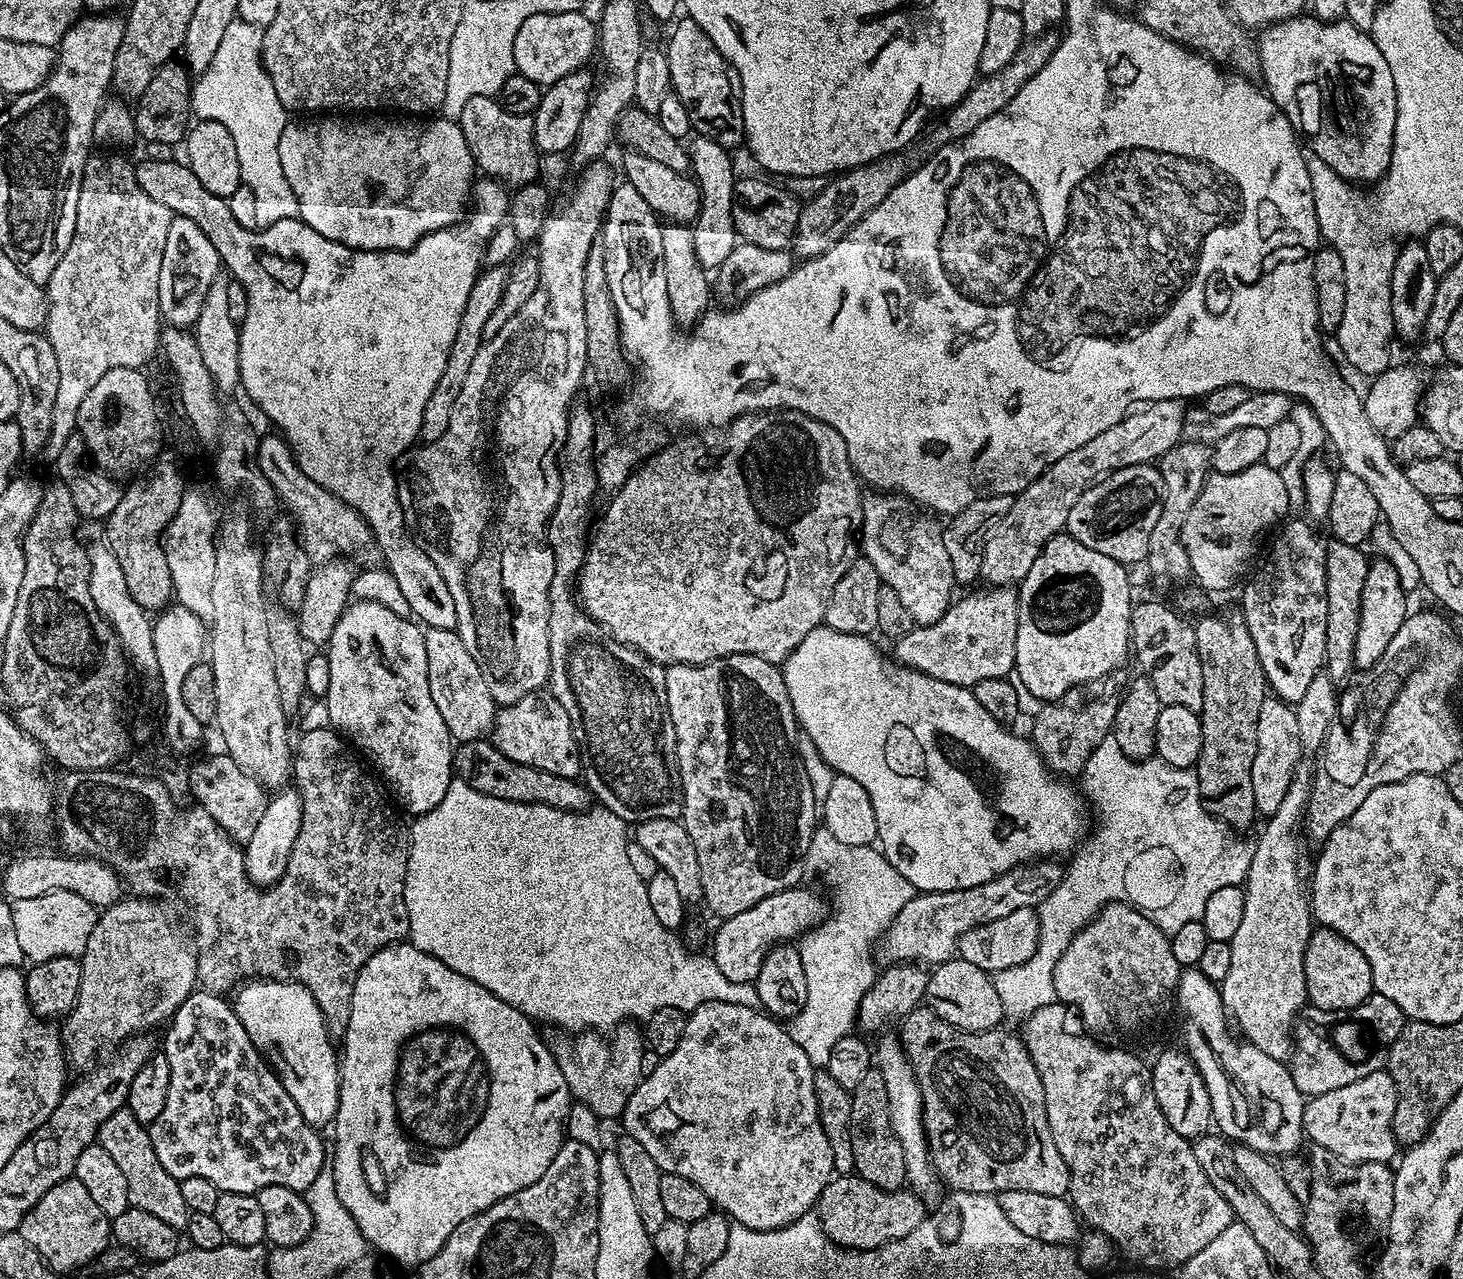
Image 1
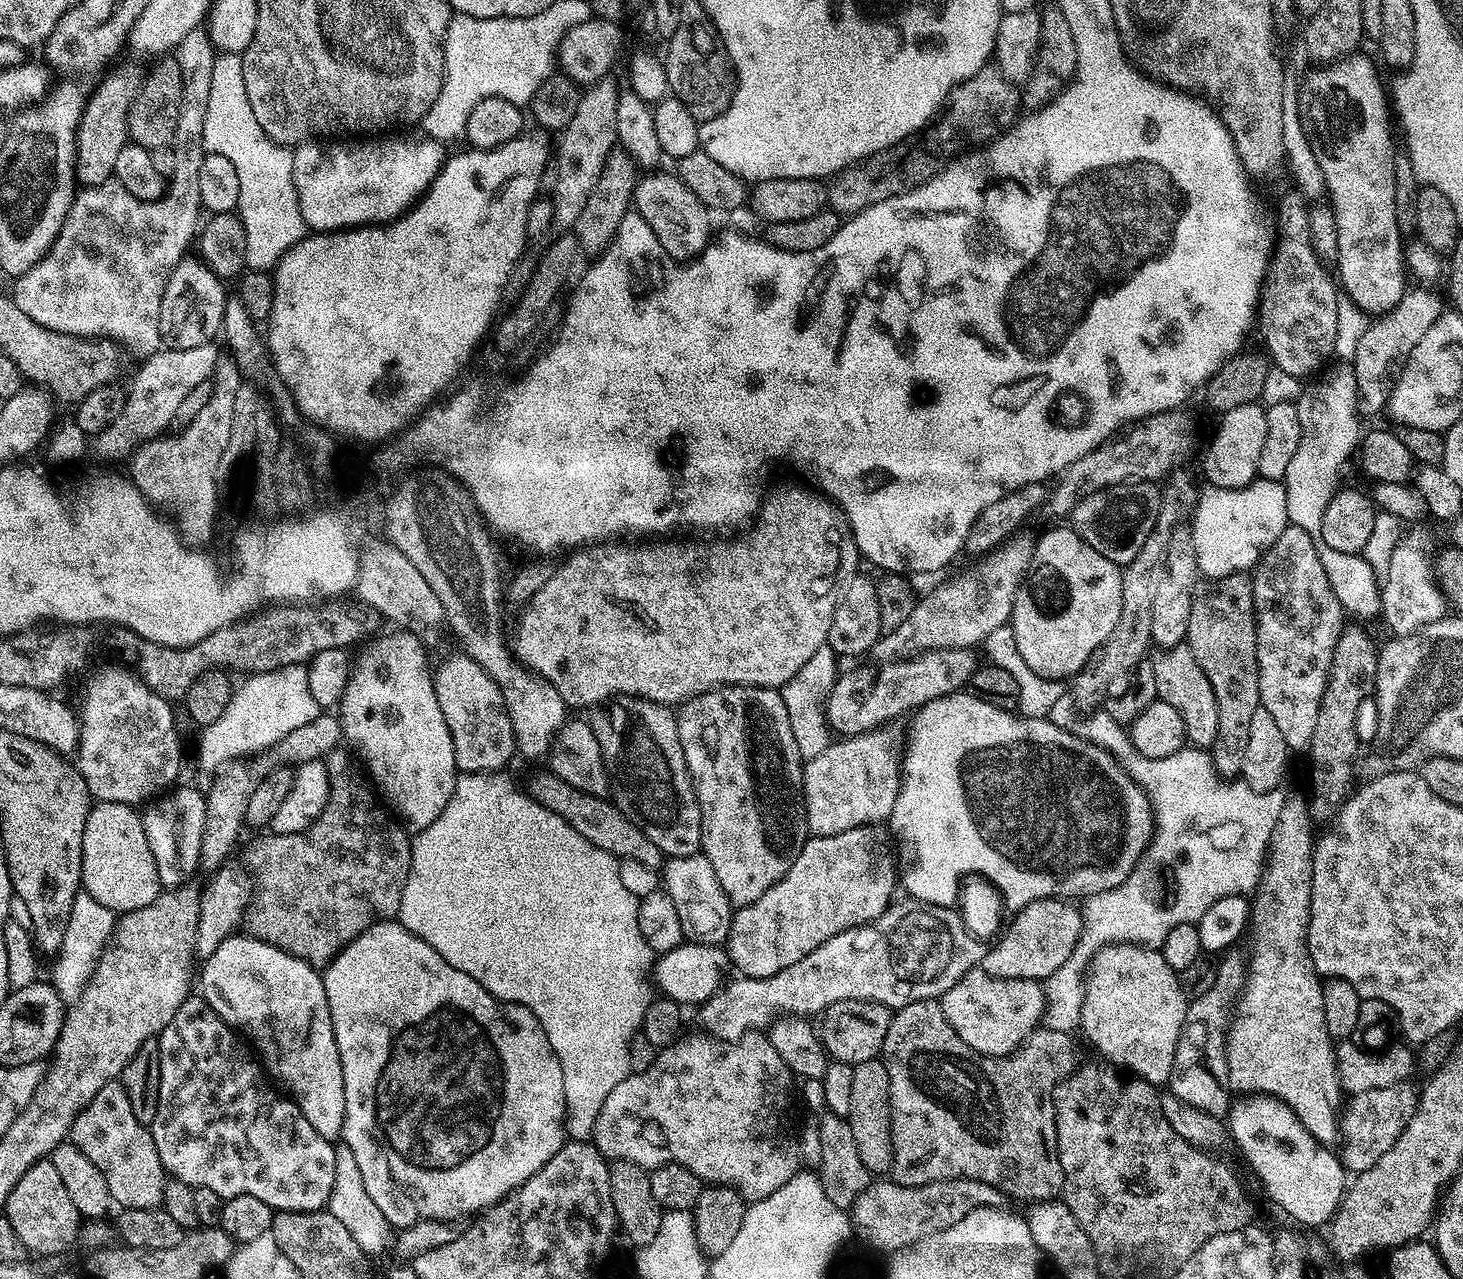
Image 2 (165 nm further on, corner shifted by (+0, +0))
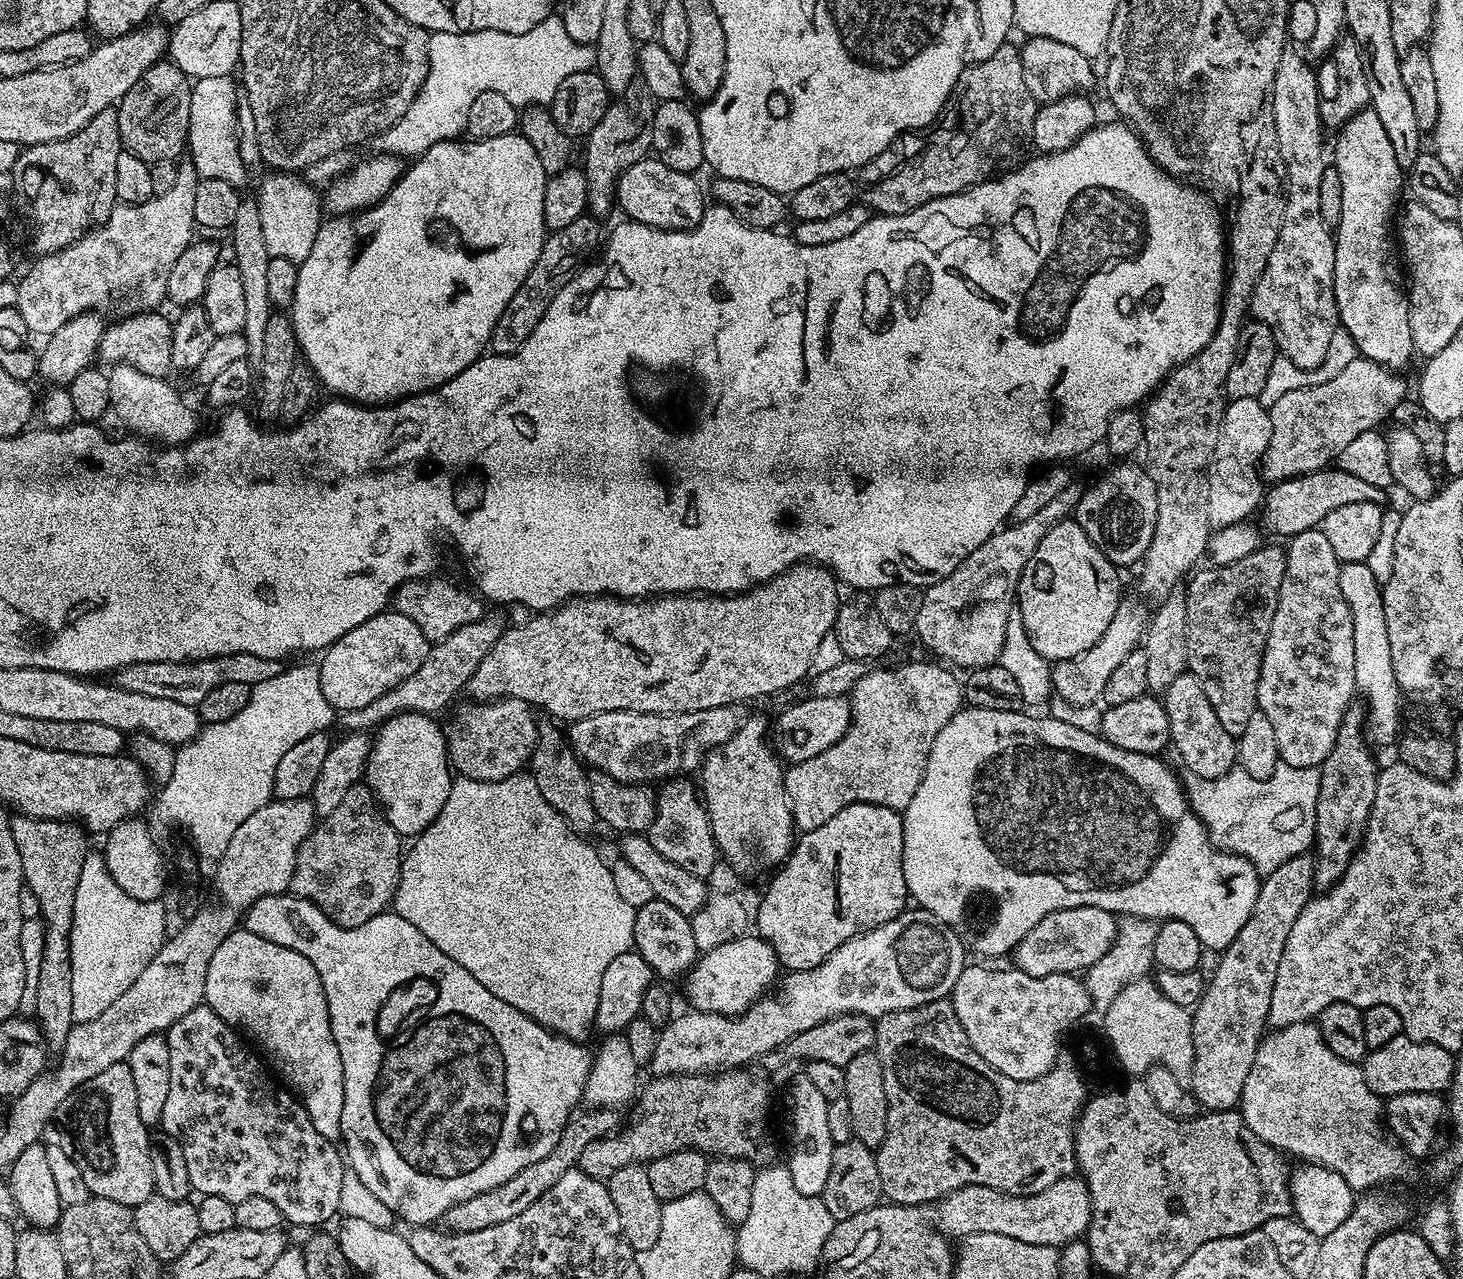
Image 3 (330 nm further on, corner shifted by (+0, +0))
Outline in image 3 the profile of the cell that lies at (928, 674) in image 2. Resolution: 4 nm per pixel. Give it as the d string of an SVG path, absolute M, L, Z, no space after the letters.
M809 695L807 699L790 705L777 718L776 724L774 720L774 727L770 732L770 740L774 745L775 751L778 753L779 759L787 762L789 765L801 764L806 762L806 758L814 758L818 754L822 754L822 750L830 750L830 746L834 746L839 742L846 735L849 728L852 727L852 705L844 696L822 698L821 696Z

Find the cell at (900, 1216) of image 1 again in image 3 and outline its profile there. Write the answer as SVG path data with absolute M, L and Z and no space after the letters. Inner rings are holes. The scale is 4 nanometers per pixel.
M1079 1175L1064 1176L1054 1186L1029 1196L1011 1196L990 1186L967 1184L941 1196L931 1205L930 1223L937 1232L949 1238L973 1236L975 1232L1006 1234L1020 1242L1042 1246L1063 1246L1081 1239L1087 1233L1092 1207L1090 1194ZM956 1236L956 1237L955 1237Z

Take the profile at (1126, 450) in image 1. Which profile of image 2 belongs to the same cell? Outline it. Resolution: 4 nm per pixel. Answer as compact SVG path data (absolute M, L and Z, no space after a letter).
M1020 530L1009 536L1000 547L977 559L973 568L958 573L933 592L921 595L902 626L881 635L872 647L871 659L890 662L925 650L966 650L970 644L979 645L998 627L1007 625L1036 549L1033 537L1028 537L1025 532Z

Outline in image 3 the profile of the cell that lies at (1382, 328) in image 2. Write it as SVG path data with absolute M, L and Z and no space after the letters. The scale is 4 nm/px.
M1357 358L1349 362L1339 374L1334 374L1330 382L1315 384L1309 388L1290 390L1274 402L1270 410L1270 446L1262 461L1262 476L1265 481L1279 482L1289 480L1291 476L1304 476L1308 472L1316 472L1320 468L1329 467L1335 458L1339 458L1342 450L1358 434L1370 432L1381 427L1380 423L1391 417L1394 406L1398 406L1406 398L1404 380L1395 371L1381 366L1373 360Z

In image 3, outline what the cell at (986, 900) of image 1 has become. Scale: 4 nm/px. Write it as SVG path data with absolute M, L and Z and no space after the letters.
M909 907L890 922L850 938L850 942L842 942L842 946L838 946L838 950L834 950L834 954L830 954L830 958L826 958L818 966L801 972L788 972L785 980L783 977L779 981L780 997L777 1000L761 998L739 1016L723 1016L721 1012L695 1010L687 1010L681 1016L680 1013L673 1015L659 1029L650 1068L656 1076L686 1076L708 1074L725 1066L744 1066L747 1060L759 1061L769 1052L783 1049L787 1040L802 1034L802 1030L810 1030L810 1026L818 1026L818 1022L827 1020L829 1016L857 1012L863 1016L879 1018L891 1012L917 1008L951 997L954 982L958 982L958 974L962 974L966 966L964 944L956 931L953 925L943 924L925 908Z

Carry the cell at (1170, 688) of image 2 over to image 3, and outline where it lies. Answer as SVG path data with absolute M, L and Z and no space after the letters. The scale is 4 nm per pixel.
M1185 671L1162 693L1162 703L1166 714L1170 718L1170 734L1172 735L1170 744L1180 755L1182 763L1188 767L1187 771L1193 776L1201 776L1207 780L1217 780L1222 774L1226 774L1237 763L1236 754L1237 741L1230 734L1226 734L1226 729L1222 727L1222 722L1218 722L1218 714L1206 698L1206 690L1202 690L1202 682L1199 676L1192 675L1191 672Z

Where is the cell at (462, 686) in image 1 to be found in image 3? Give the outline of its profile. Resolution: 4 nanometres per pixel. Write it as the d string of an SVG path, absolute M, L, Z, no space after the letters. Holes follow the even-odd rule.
M505 696L499 700L472 702L456 716L456 728L448 728L448 758L459 775L482 782L498 782L521 771L532 759L538 735L533 705ZM533 712L533 713L532 713Z

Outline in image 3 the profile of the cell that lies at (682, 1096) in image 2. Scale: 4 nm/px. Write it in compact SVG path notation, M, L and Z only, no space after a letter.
M720 1070L715 1074L689 1074L686 1076L656 1076L648 1085L639 1089L631 1105L632 1117L628 1125L590 1142L582 1150L578 1167L581 1172L597 1178L607 1178L611 1172L627 1164L657 1160L671 1152L683 1148L695 1148L712 1158L729 1156L746 1160L755 1157L756 1148L768 1144L768 1107L772 1096L768 1093L768 1084L760 1076L744 1070Z

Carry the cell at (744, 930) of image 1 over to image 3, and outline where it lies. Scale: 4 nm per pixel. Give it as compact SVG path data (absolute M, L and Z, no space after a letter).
M851 804L830 822L803 833L793 843L788 859L779 865L756 912L754 908L755 931L774 950L779 967L788 972L810 970L830 958L842 942L850 942L850 938L874 930L905 911L910 897L902 870L903 853L903 815L895 808L877 804Z

